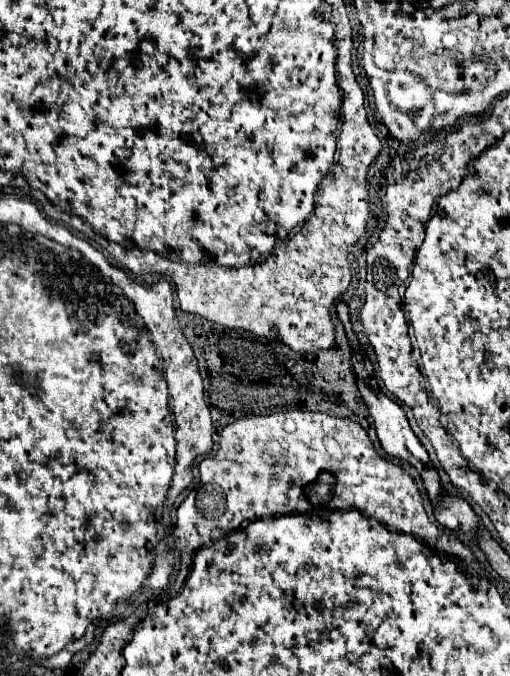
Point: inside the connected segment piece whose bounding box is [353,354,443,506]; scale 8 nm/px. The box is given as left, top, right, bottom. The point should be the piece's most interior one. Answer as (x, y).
(395, 434)

